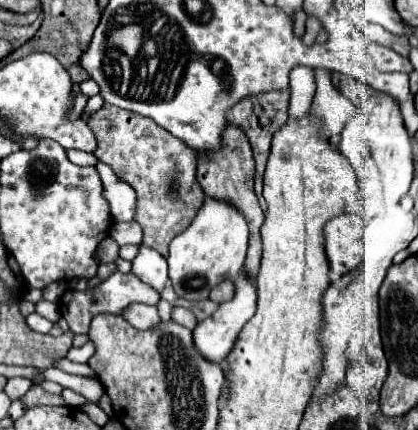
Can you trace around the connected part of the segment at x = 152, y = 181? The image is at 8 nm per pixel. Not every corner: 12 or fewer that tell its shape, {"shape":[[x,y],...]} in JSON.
{"shape":[[107,103],[95,157],[137,193],[143,243],[167,257],[205,201],[197,151]]}

